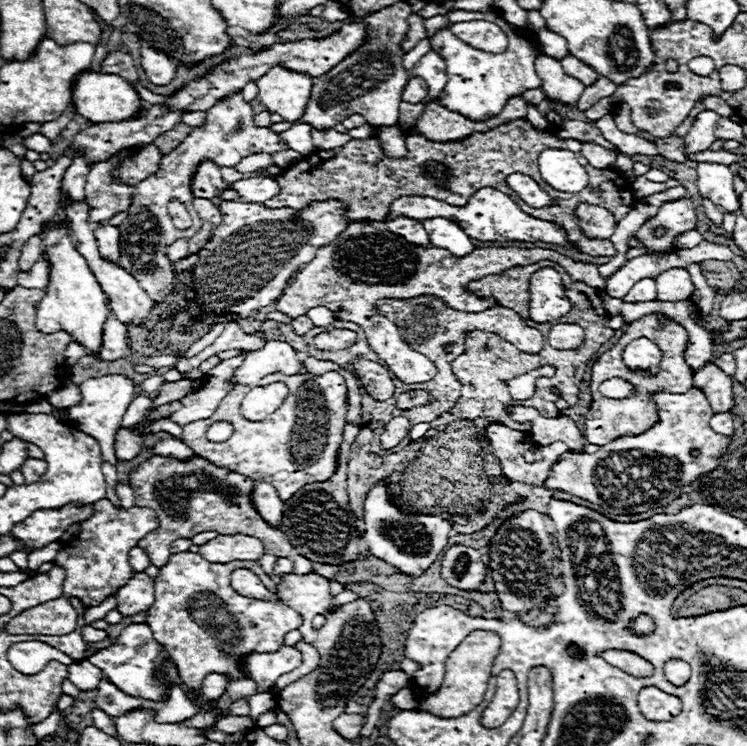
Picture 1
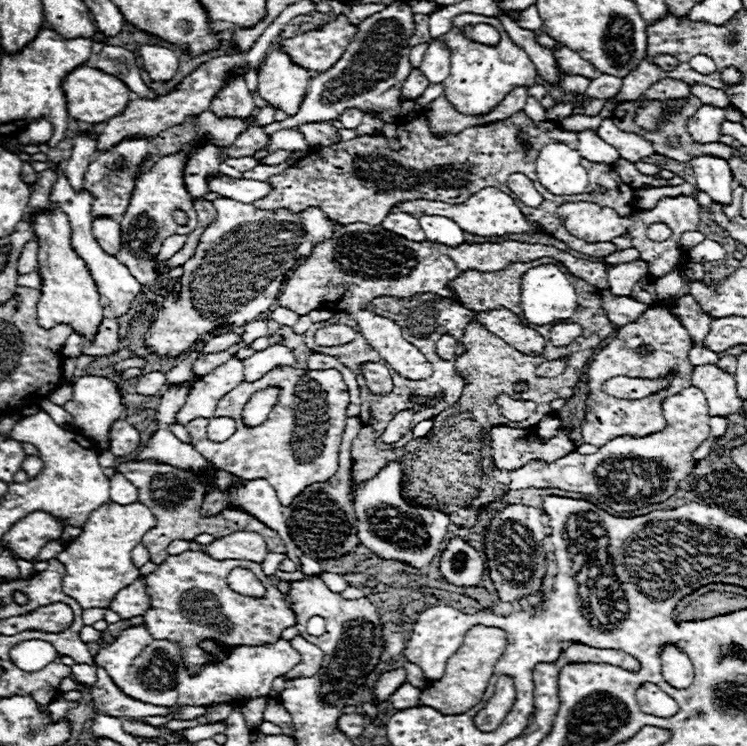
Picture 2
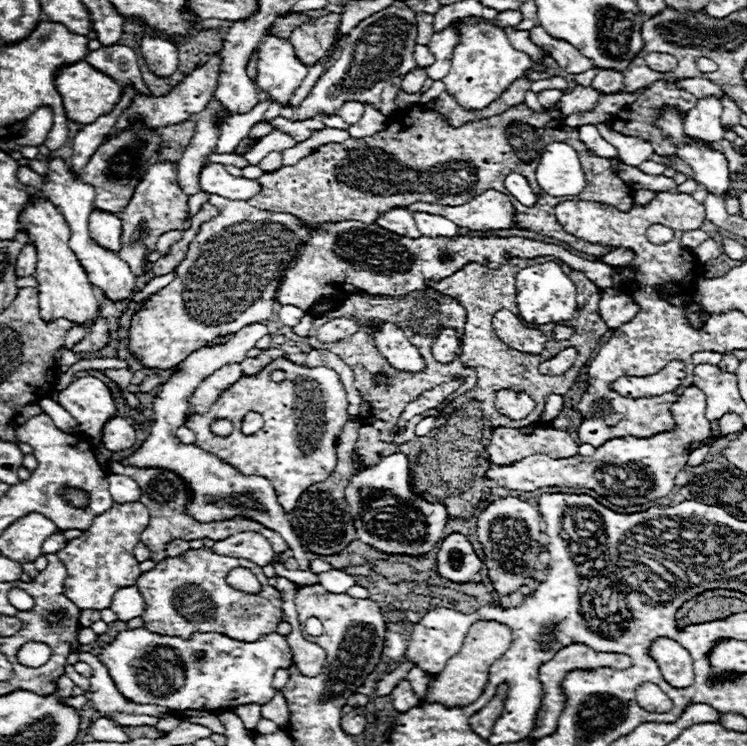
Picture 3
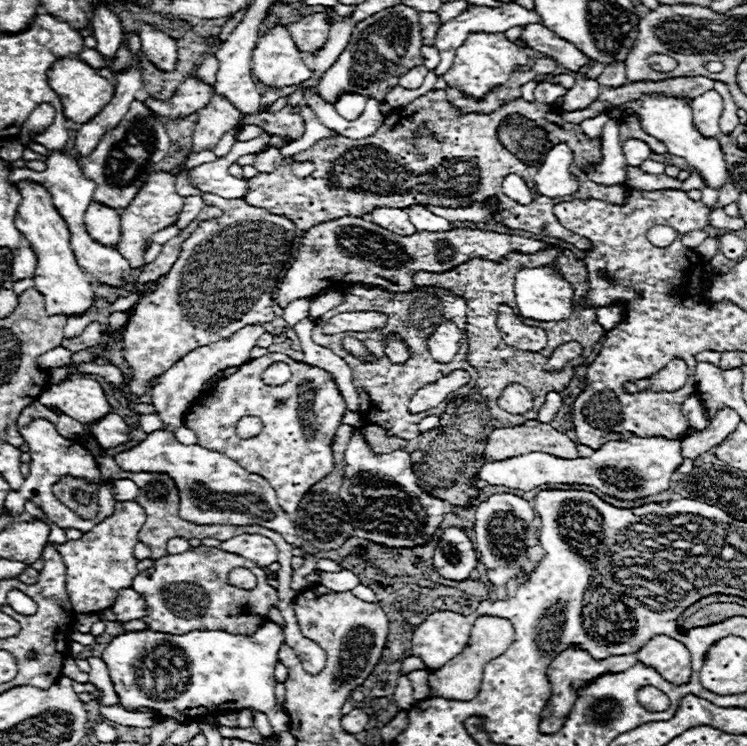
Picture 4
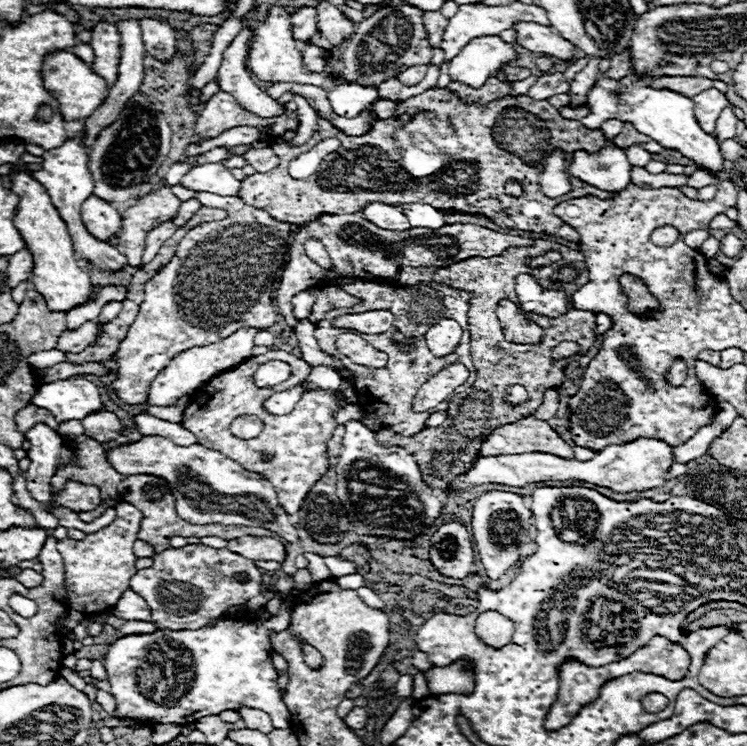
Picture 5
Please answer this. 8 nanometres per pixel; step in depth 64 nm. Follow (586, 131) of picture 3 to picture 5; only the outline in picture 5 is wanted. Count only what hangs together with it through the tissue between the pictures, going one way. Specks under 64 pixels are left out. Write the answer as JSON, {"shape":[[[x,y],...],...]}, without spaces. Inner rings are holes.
{"shape":[[[630,72],[628,76],[624,76],[620,80],[612,80],[612,78],[606,78],[604,74],[596,74],[596,82],[588,90],[588,96],[586,96],[586,108],[590,110],[590,114],[586,118],[582,118],[582,124],[586,124],[586,128],[600,128],[610,118],[630,122],[630,124],[634,124],[636,130],[650,136],[664,148],[682,152],[684,156],[694,160],[700,168],[708,168],[712,172],[722,170],[724,160],[722,160],[718,142],[712,134],[706,134],[700,128],[700,124],[696,122],[696,116],[692,110],[694,102],[688,96],[682,96],[668,88],[656,90],[656,88],[648,86],[650,82],[652,82],[652,76],[648,76],[648,74],[638,76],[638,74]]]}

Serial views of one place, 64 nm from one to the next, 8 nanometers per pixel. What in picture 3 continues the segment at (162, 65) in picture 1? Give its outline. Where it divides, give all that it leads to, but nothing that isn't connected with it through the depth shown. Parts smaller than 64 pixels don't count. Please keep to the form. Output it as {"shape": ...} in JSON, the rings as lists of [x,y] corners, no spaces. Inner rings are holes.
{"shape":[[[144,36],[140,40],[140,52],[146,64],[150,64],[150,70],[158,76],[170,76],[178,70],[178,50],[170,40]]]}

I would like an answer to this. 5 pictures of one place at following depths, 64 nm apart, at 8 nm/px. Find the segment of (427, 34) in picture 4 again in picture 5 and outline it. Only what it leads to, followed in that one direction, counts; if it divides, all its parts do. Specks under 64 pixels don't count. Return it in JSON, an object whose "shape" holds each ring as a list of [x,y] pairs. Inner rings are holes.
{"shape":[[[424,12],[424,24],[426,32],[430,32],[430,44],[434,44],[434,48],[440,48],[442,34],[448,26],[448,18],[444,18],[440,12]]]}

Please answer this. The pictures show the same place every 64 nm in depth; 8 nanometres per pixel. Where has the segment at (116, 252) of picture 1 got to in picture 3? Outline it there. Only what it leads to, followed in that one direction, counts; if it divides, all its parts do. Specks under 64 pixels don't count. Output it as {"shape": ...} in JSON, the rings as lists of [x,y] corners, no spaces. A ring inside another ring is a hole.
{"shape":[[[92,210],[88,216],[88,228],[90,228],[90,236],[94,240],[98,240],[98,244],[102,244],[104,248],[110,250],[118,250],[120,248],[120,218],[112,212],[102,212],[102,210]]]}

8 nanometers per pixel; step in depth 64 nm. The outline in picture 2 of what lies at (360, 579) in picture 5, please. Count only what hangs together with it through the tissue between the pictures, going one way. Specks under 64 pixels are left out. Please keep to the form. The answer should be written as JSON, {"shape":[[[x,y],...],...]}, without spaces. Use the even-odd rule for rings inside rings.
{"shape":[[[326,572],[326,574],[320,574],[320,578],[328,586],[328,590],[334,592],[334,594],[340,594],[340,592],[344,592],[350,586],[348,580],[342,574],[330,574],[330,572]]]}

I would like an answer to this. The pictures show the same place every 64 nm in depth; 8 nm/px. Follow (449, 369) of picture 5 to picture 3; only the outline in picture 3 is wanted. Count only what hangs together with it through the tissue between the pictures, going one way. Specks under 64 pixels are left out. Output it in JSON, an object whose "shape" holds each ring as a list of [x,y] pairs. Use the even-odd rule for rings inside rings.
{"shape":[[[454,378],[450,382],[444,382],[444,384],[438,384],[426,392],[422,392],[420,396],[416,396],[416,400],[412,400],[408,406],[406,406],[406,412],[402,414],[402,422],[408,420],[410,416],[416,416],[416,414],[422,414],[426,410],[432,410],[432,408],[438,408],[438,404],[442,404],[456,388],[460,388],[464,384],[462,378]]]}

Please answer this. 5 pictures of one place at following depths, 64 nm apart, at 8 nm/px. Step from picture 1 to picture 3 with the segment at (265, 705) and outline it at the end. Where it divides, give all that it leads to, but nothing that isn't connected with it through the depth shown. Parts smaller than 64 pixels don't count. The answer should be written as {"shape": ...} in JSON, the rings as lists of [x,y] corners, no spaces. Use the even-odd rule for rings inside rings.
{"shape":[[[246,704],[246,706],[238,706],[236,708],[236,714],[240,716],[242,724],[248,728],[248,730],[254,730],[258,720],[260,720],[260,706],[256,704]]]}

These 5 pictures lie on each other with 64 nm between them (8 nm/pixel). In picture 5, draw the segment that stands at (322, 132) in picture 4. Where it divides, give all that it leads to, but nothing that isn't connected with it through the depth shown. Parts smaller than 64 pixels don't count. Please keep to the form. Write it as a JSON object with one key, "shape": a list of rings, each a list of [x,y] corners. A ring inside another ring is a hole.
{"shape":[[[294,94],[293,100],[296,102],[296,106],[298,106],[296,116],[298,116],[298,120],[302,122],[300,134],[296,136],[294,142],[296,142],[296,144],[304,144],[304,142],[308,142],[308,138],[310,138],[310,134],[312,134],[312,130],[314,130],[314,124],[316,124],[316,112],[314,112],[312,106],[308,106],[308,102],[306,102],[304,96]]]}

